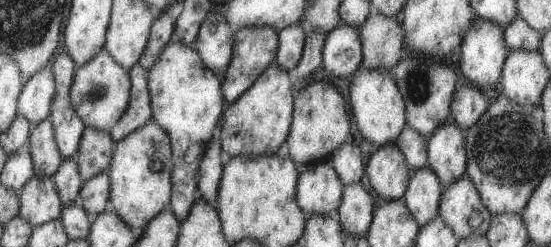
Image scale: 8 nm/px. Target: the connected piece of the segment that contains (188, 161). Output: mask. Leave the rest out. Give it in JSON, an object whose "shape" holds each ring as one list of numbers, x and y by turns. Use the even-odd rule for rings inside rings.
{"shape":[[173,39,161,50,159,58,153,62,153,68,149,68,146,74,147,87,149,90,149,102,152,113,152,120,156,122,170,140,171,163,171,197,168,208,179,222,183,222,193,206,197,196,197,176,199,176,199,162,203,158,203,152,207,150,207,144,214,134,218,135,217,122,223,110,223,96,219,79,211,70,203,66,199,54,189,45]]}

